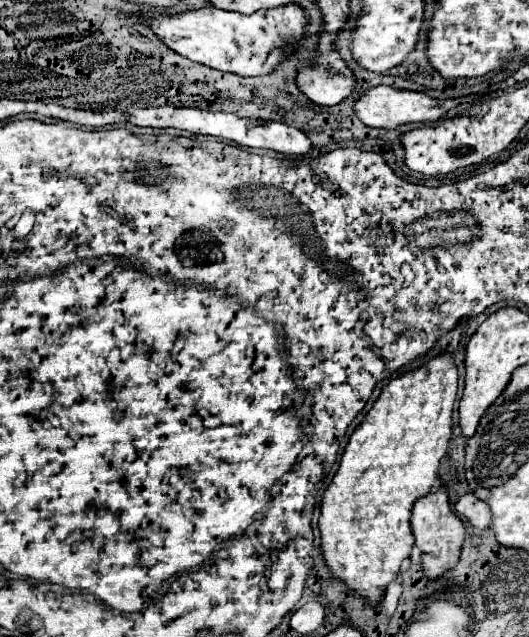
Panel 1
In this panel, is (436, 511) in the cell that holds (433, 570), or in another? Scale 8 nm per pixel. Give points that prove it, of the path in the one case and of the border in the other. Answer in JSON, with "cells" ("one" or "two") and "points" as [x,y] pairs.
{"cells":"one","points":[[443,560],[441,542]]}

